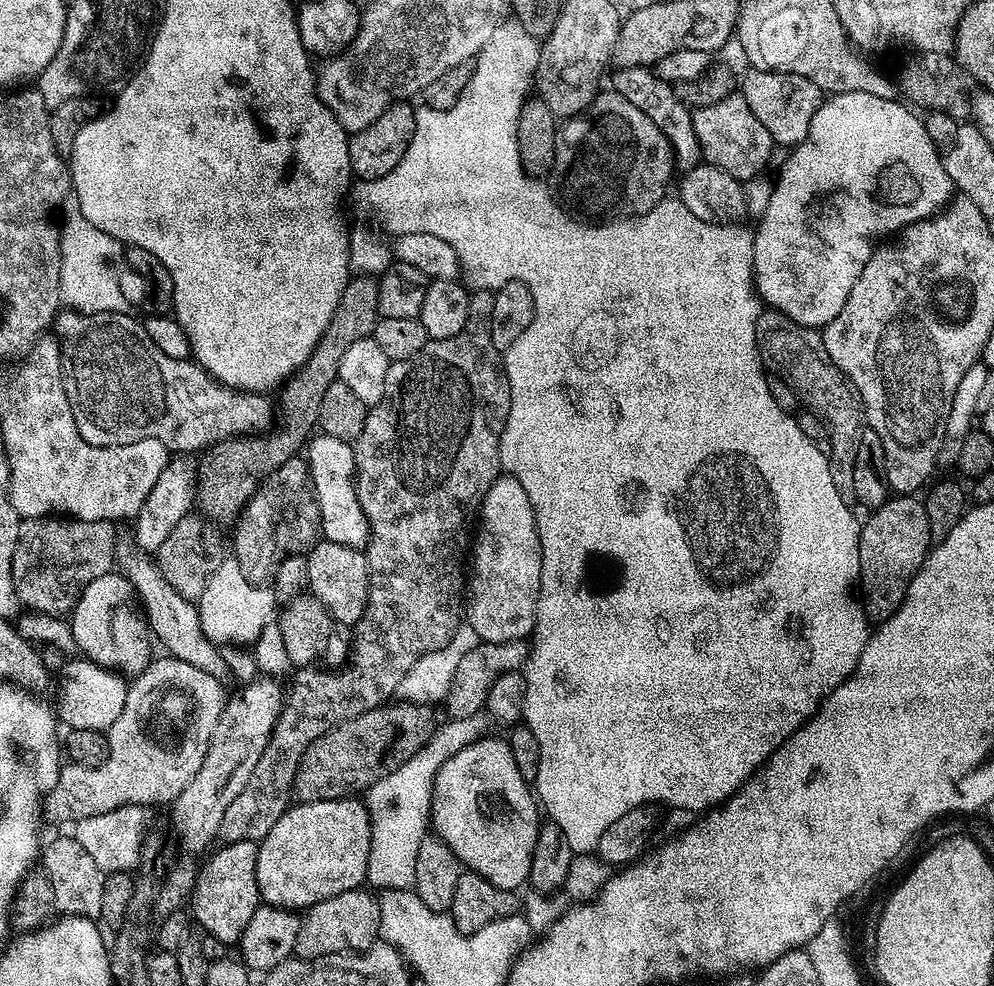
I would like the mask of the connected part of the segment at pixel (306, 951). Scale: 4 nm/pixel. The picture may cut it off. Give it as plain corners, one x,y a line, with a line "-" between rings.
363,887
334,894
300,916
300,929
295,955
302,960
313,960
319,956
329,956
339,952
365,952
380,940
380,911
378,899

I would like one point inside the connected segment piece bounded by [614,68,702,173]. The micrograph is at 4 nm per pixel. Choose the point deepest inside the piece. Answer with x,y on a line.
656,98

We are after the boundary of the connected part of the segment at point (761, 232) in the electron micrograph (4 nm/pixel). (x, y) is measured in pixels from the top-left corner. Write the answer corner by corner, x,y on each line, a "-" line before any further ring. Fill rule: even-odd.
837,92
829,95
820,105
820,109
814,114
810,122
810,130
802,143
795,145
792,152
784,160
780,168
780,181
777,179
772,185
770,202
754,228
754,282
756,283
756,295
771,311
781,312
789,316
794,322
798,322
807,328
823,329
838,313
842,306
846,306
846,298
850,298
850,290
854,290
854,282
866,270
866,262
870,262
872,253
885,238
913,224
919,220
926,220
929,216
935,216
945,204
954,196
954,185
950,174
946,174
941,153
930,142
930,134
926,134
923,119
913,111
907,103
893,98
877,98
875,94
862,94
861,92

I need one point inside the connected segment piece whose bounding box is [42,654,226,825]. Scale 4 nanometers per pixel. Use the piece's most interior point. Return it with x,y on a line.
155,746

